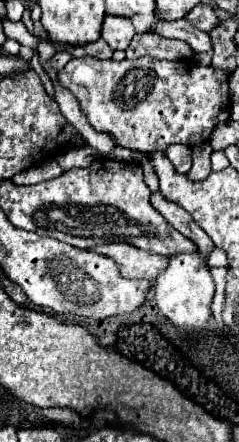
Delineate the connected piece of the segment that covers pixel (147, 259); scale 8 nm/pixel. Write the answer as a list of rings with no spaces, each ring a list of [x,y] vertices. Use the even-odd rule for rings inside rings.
[[[104,244],[92,250],[114,258],[124,278],[144,278],[150,286],[156,286],[156,278],[168,268],[168,256],[148,254],[146,250],[128,244]]]

